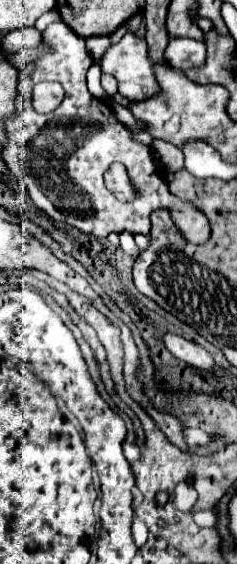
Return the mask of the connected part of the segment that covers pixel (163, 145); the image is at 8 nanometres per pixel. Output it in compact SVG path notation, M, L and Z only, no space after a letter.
M156 139L151 147L161 163L165 163L167 171L173 173L177 169L183 169L183 153L179 148L161 139Z

